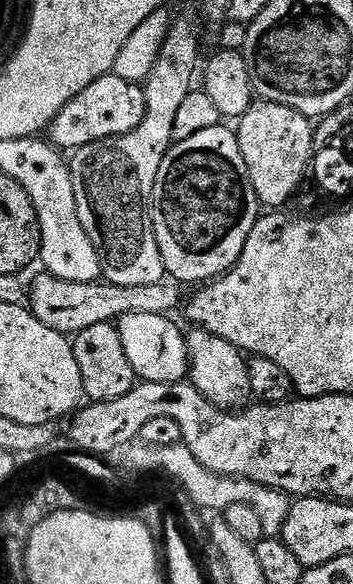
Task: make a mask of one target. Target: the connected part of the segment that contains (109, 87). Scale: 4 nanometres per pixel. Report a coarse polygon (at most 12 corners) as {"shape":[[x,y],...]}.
{"shape":[[111,72],[48,127],[59,151],[132,132],[145,89]]}

